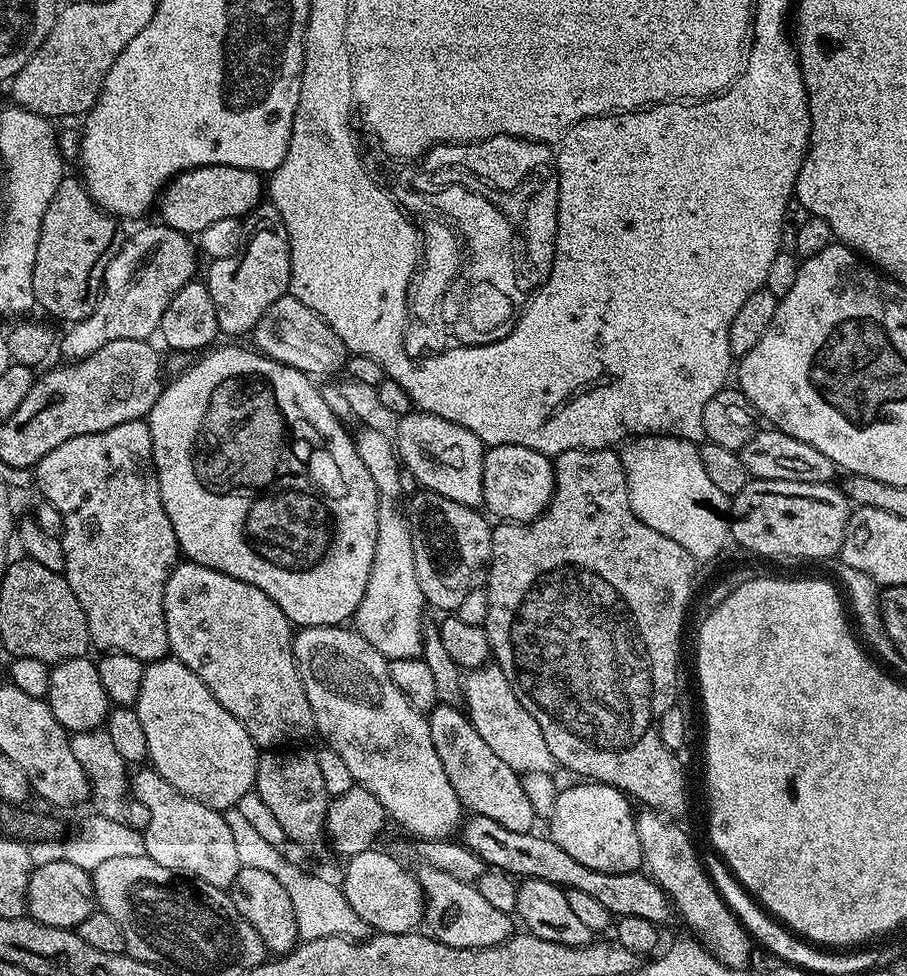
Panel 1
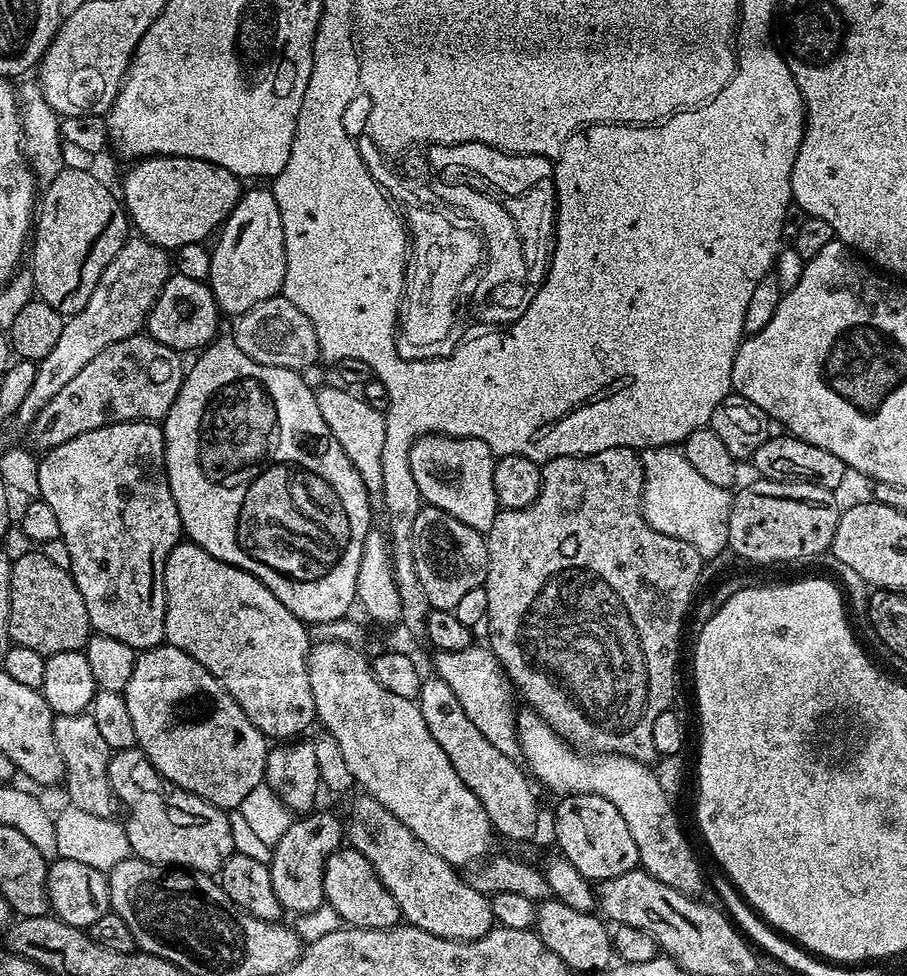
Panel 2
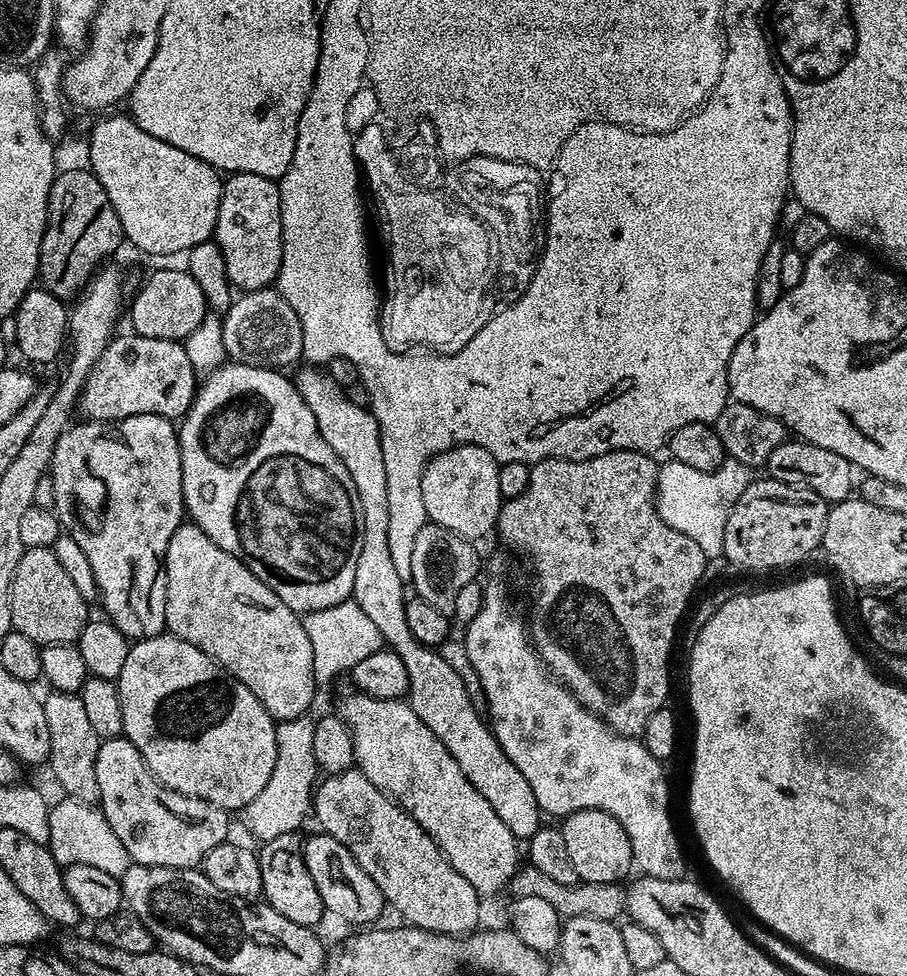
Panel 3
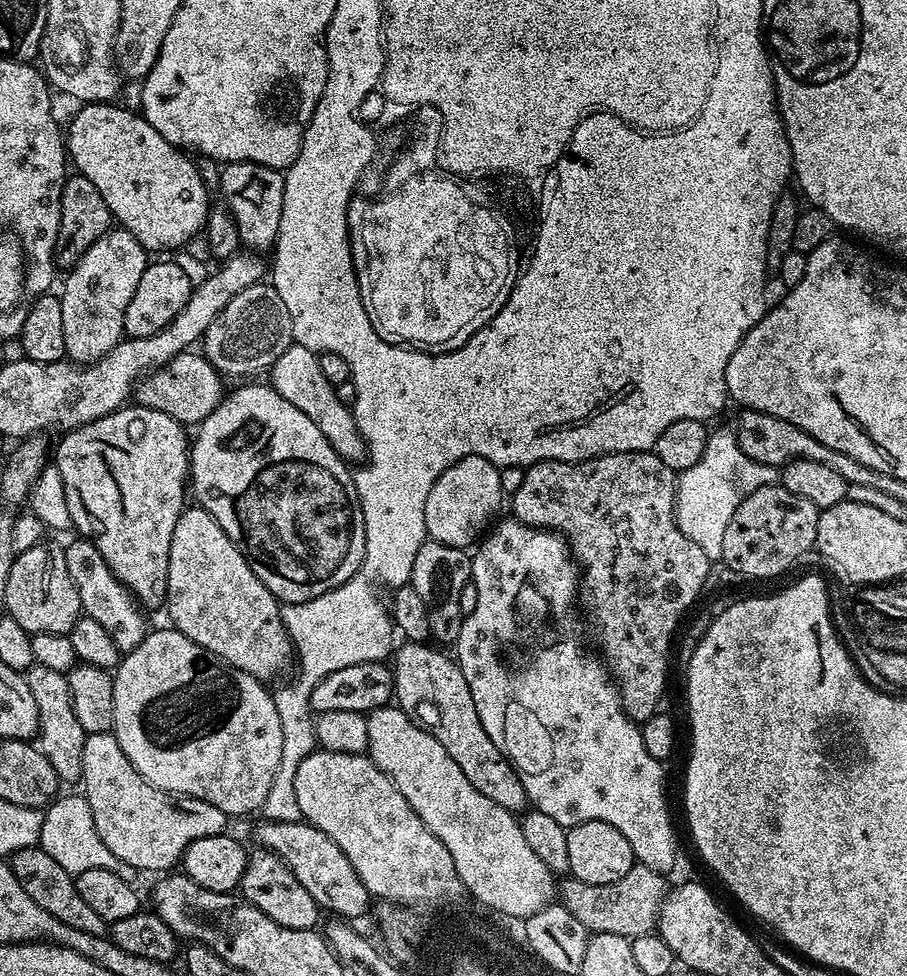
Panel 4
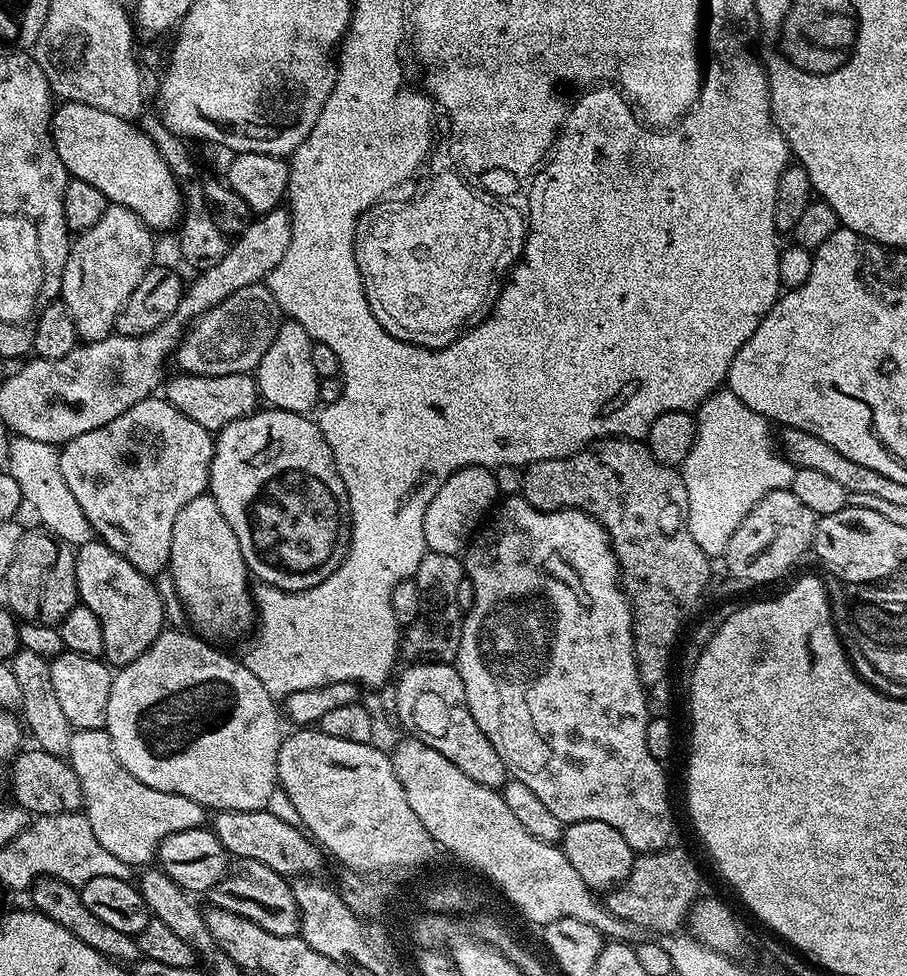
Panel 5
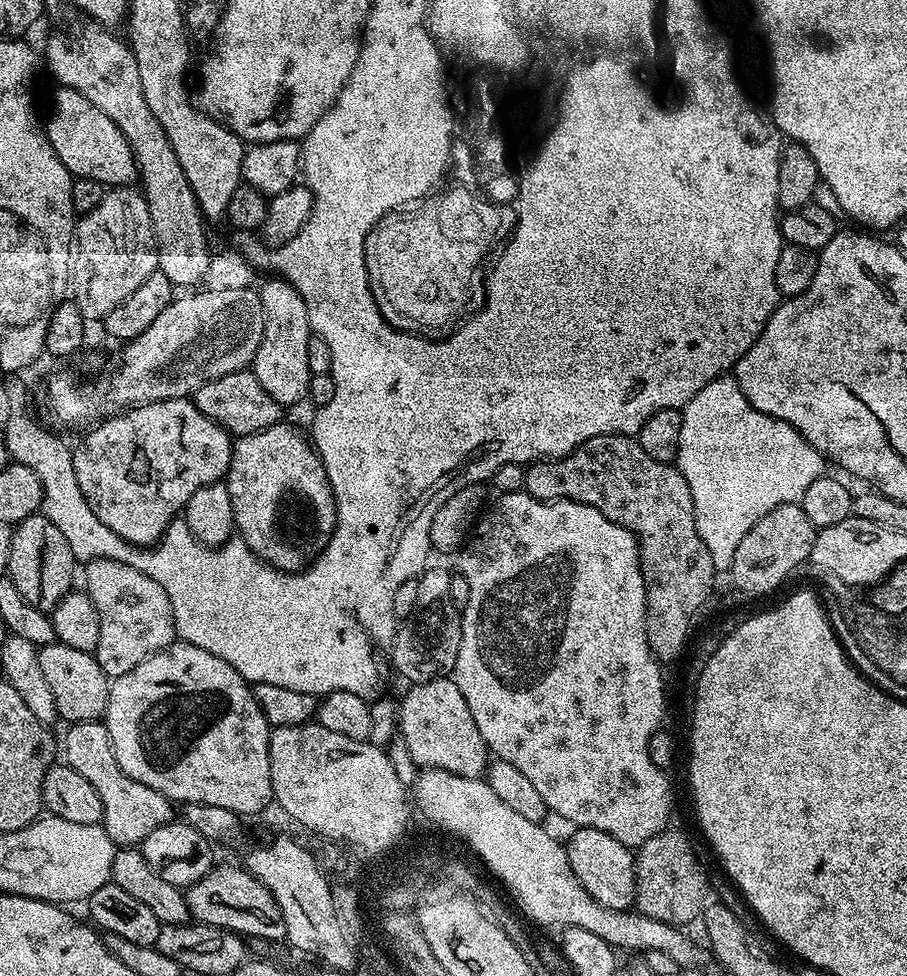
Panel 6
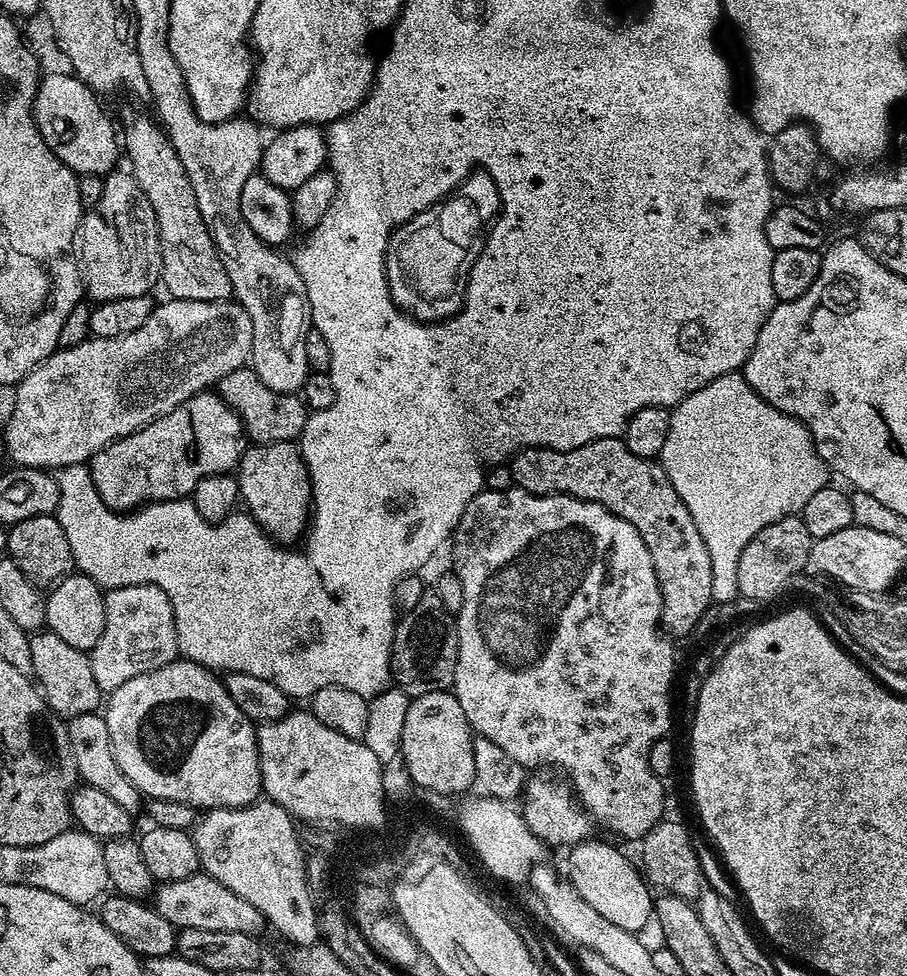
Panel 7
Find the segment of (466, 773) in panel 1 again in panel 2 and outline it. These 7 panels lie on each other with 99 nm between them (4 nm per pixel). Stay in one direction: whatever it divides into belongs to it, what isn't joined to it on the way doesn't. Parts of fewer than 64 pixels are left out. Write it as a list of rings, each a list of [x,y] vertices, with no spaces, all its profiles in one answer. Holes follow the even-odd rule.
[[[425,679],[420,686],[418,703],[430,734],[434,734],[434,742],[438,742],[442,750],[446,750],[446,758],[450,758],[450,766],[454,766],[458,778],[462,778],[462,782],[466,782],[466,786],[474,790],[474,798],[482,802],[482,810],[486,810],[493,829],[499,835],[501,832],[508,840],[530,839],[536,832],[536,823],[540,816],[536,813],[533,781],[526,775],[525,769],[515,759],[502,754],[470,719],[466,718],[457,695],[443,680]]]

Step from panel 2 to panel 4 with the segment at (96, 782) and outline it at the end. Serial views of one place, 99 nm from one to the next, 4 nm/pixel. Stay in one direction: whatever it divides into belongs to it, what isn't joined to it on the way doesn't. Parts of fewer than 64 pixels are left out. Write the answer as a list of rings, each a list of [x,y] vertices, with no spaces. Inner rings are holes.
[[[35,663],[28,669],[26,679],[30,686],[30,694],[38,706],[40,753],[44,755],[46,762],[50,762],[50,766],[54,766],[57,781],[79,781],[82,777],[82,746],[86,734],[78,722],[77,715],[74,714],[74,702],[70,694],[67,675]]]

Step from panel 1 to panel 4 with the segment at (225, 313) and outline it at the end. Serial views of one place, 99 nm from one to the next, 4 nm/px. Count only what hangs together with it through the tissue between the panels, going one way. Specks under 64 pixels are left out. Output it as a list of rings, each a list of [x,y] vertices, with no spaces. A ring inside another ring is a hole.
[[[254,162],[224,164],[220,170],[218,192],[224,195],[223,203],[238,226],[241,245],[248,250],[271,249],[278,238],[278,226],[282,222],[284,172]]]

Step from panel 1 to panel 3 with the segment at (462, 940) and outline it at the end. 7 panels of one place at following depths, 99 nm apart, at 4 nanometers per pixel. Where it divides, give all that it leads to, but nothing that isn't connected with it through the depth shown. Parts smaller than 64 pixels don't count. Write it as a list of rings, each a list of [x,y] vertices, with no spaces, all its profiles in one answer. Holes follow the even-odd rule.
[[[359,770],[334,772],[325,775],[315,785],[311,801],[311,811],[316,814],[316,820],[321,824],[323,835],[332,836],[342,842],[350,850],[350,854],[378,882],[378,890],[382,890],[385,901],[392,904],[405,916],[407,923],[414,928],[421,928],[427,932],[441,932],[443,936],[463,936],[471,933],[480,920],[480,903],[482,897],[479,892],[450,866],[450,862],[440,852],[440,848],[418,822],[414,822],[412,815],[401,808],[395,800],[391,800],[385,792],[378,790],[366,774]]]

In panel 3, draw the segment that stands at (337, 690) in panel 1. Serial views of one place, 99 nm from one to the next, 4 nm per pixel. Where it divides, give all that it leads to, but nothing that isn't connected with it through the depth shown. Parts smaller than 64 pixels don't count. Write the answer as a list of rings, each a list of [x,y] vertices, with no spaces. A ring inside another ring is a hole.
[[[353,691],[351,695],[341,702],[338,712],[352,732],[355,767],[412,815],[414,822],[439,846],[450,866],[481,897],[503,893],[522,864],[522,848],[510,826],[466,782],[458,762],[450,758],[450,750],[434,738],[434,730],[414,714],[411,704],[403,699],[374,698],[364,692]]]

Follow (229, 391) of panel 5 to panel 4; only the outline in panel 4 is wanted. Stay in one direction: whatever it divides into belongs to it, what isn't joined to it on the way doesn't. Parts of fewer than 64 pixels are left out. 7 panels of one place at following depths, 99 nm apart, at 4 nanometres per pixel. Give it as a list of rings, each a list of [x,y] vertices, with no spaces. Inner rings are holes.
[[[192,350],[179,352],[170,362],[149,372],[134,389],[135,403],[141,408],[162,410],[162,414],[170,414],[170,418],[185,426],[201,424],[224,399],[226,387],[216,367],[204,355],[194,353]]]

